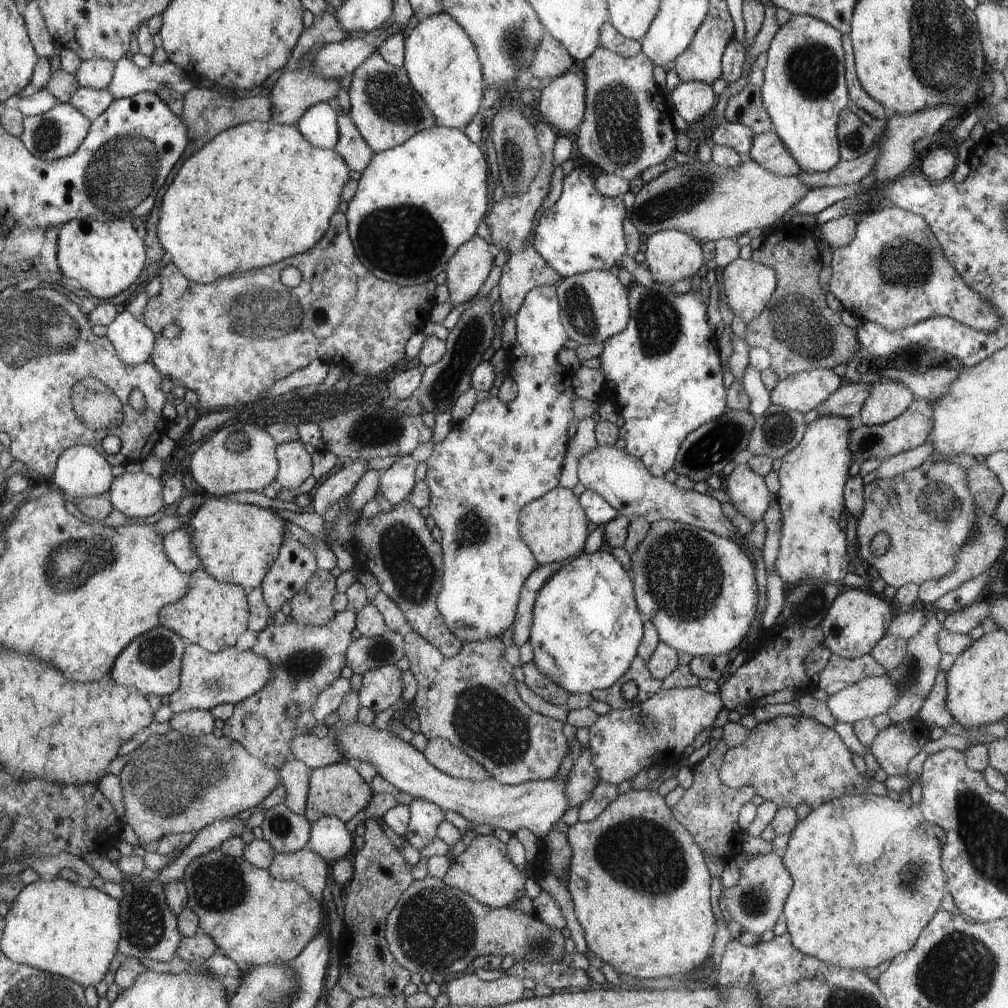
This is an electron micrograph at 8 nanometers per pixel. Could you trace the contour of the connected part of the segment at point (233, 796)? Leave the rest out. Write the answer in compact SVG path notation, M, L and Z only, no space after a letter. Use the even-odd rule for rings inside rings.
M171 730L164 735L151 735L144 743L133 746L129 756L119 775L124 794L124 816L141 842L158 841L166 835L188 833L188 830L202 830L216 820L232 818L246 808L255 808L282 782L279 770L266 766L262 759L246 752L242 744L224 736L216 738L214 733L191 737Z

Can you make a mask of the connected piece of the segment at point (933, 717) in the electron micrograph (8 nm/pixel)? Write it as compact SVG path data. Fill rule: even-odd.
M939 670L930 694L918 712L918 719L925 720L926 724L931 724L931 726L942 726L945 729L956 723L946 710L947 688L947 674L944 670Z

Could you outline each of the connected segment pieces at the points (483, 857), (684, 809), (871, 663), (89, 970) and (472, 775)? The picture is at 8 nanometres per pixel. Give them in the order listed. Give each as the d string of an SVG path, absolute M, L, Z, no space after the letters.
M476 835L468 848L451 861L450 868L443 880L450 888L461 890L481 901L488 908L499 909L511 906L524 896L524 882L528 876L506 856L506 844L496 840L494 835Z
M721 737L714 744L714 748L705 750L695 758L691 765L692 786L687 788L682 798L672 806L676 819L686 828L690 828L690 832L694 832L694 840L702 844L702 852L706 852L709 858L714 857L724 862L735 860L744 852L745 831L738 826L738 814L742 806L748 804L752 796L757 794L752 786L733 789L721 780L720 770L728 749Z
M832 654L828 664L818 674L816 688L832 696L866 677L878 677L886 672L870 654L857 659L845 659Z
M59 876L54 880L40 879L26 885L16 896L5 917L3 947L10 960L53 973L54 976L66 977L84 988L102 982L116 954L116 944L121 940L121 900L114 900L92 886L82 888L75 882L66 882Z
M443 738L429 739L424 750L425 756L434 768L459 779L480 781L490 778L481 764L468 756L462 749L456 748L449 740Z

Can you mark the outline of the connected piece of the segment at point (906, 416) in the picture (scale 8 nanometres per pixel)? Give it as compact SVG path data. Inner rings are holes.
M914 398L914 403L896 419L889 423L874 426L858 426L850 430L850 452L854 462L862 464L870 458L880 460L896 456L924 444L934 428L934 408L929 401Z

